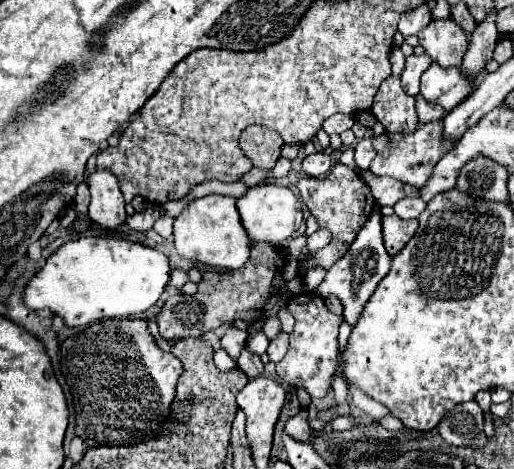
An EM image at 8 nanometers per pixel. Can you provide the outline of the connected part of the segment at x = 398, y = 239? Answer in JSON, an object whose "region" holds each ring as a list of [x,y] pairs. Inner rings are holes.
{"region":[[[397,214],[383,218],[383,240],[389,256],[395,256],[415,234],[417,220],[401,220]]]}

